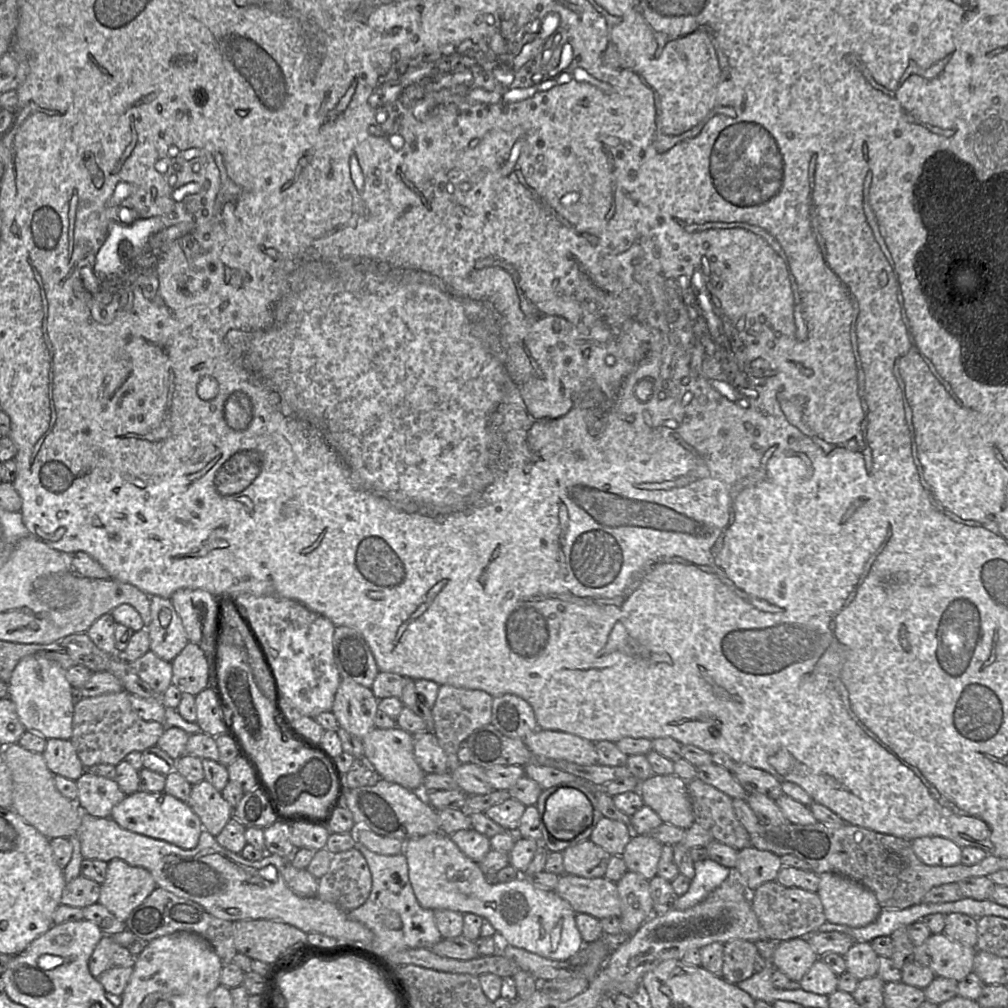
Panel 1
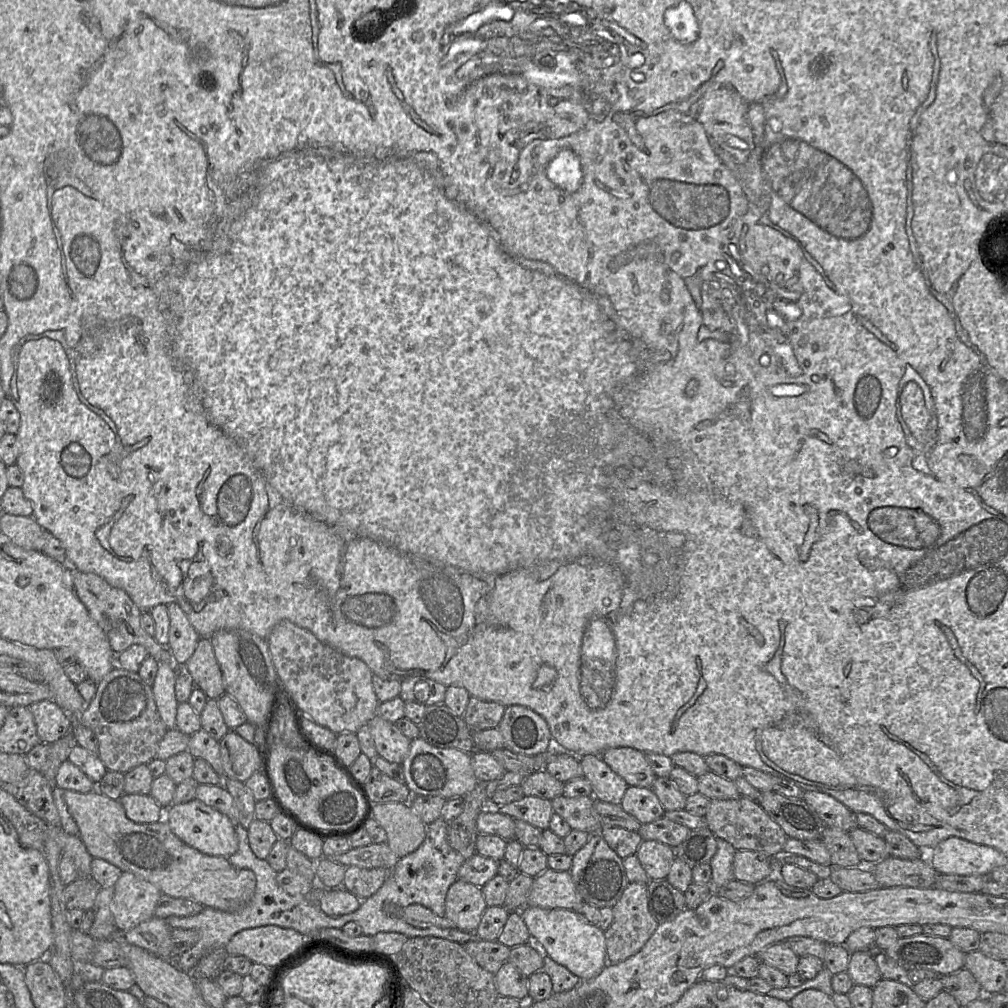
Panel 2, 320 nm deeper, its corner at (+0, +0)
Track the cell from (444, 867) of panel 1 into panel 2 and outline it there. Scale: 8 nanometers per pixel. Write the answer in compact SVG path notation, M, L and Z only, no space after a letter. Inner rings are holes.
M525 906L520 910L531 940L540 945L556 963L566 967L581 981L597 976L608 964L604 931L574 910Z

